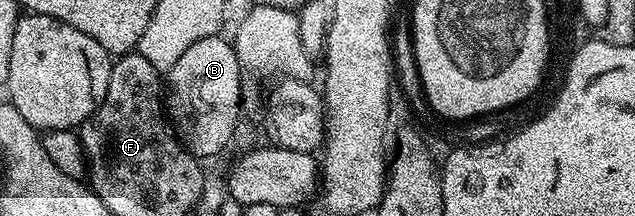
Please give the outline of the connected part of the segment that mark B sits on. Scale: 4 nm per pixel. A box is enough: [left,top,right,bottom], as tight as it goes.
[166,34,244,158]

